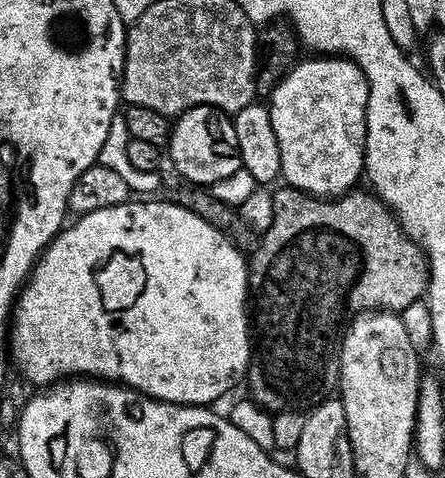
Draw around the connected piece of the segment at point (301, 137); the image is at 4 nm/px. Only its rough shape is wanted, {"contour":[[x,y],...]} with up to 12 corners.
{"contour":[[348,58],[295,62],[268,96],[281,178],[347,194],[370,86]]}

